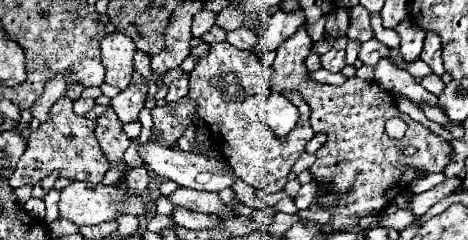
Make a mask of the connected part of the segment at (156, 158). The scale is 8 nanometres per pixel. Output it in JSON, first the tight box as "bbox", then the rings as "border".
{"bbox":[140,142,234,192],"border":[[[152,142],[140,144],[140,156],[152,172],[156,172],[158,176],[164,176],[168,180],[174,180],[178,186],[184,186],[184,188],[218,192],[218,190],[230,188],[234,182],[234,176],[216,158],[206,158],[206,156],[194,154],[194,152],[184,152],[184,150],[172,150],[166,146],[152,144]]]}

